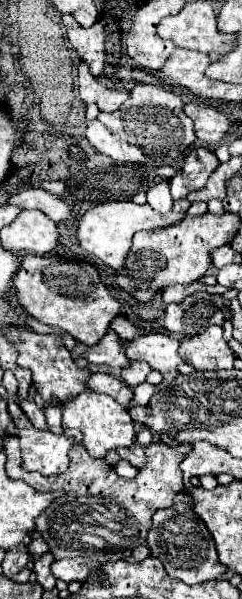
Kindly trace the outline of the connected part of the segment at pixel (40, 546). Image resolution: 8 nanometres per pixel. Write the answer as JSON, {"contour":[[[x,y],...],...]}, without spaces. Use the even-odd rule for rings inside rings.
{"contour":[[[34,533],[34,539],[32,539],[32,543],[30,543],[28,547],[30,547],[30,555],[32,555],[32,559],[38,559],[40,555],[44,555],[44,553],[50,551],[50,547],[46,545],[46,541],[44,541],[42,535],[38,535],[38,533]]]}

